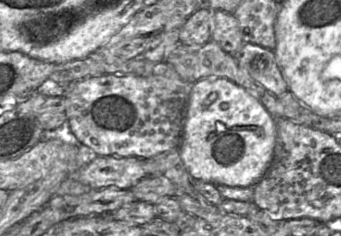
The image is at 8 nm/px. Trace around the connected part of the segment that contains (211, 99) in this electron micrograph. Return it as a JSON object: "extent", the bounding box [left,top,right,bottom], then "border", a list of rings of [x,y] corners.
{"extent":[179,77,276,186],"border":[[[220,77],[202,78],[191,85],[179,152],[193,180],[255,186],[274,160],[276,140],[276,119],[242,86]]]}

